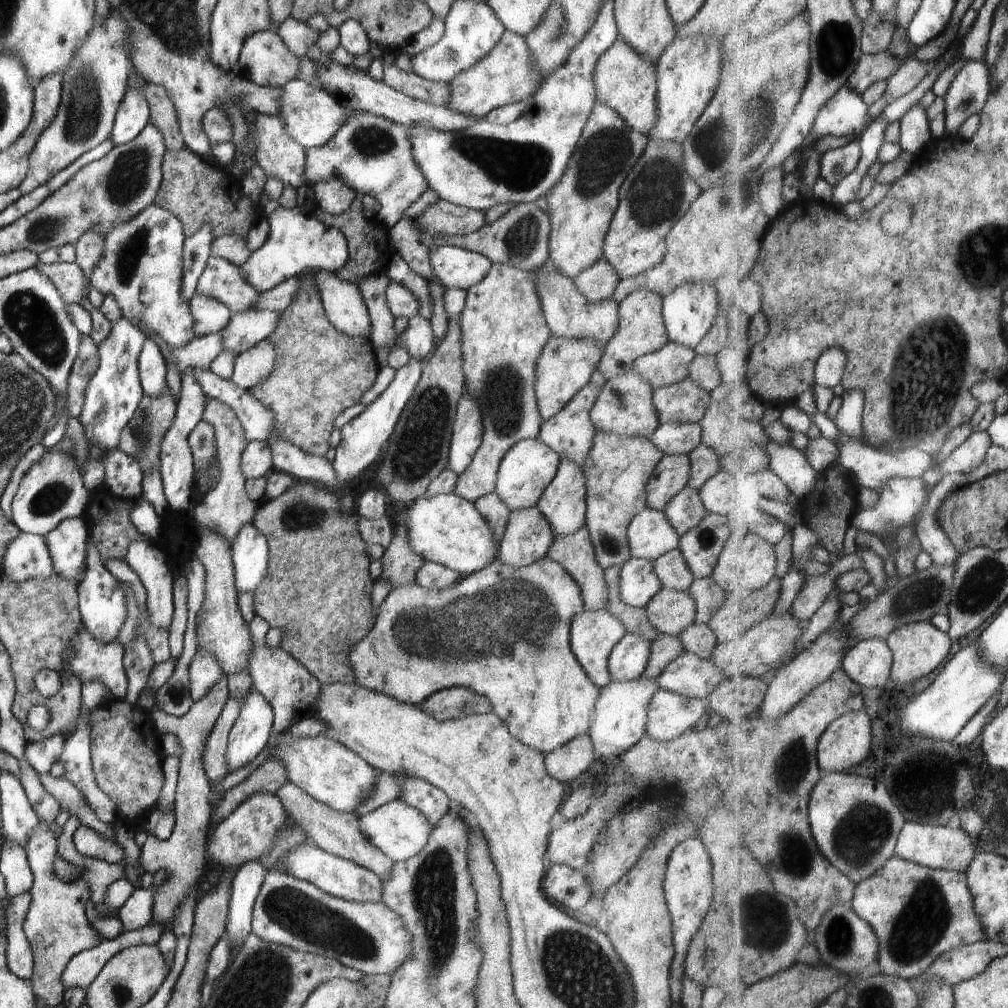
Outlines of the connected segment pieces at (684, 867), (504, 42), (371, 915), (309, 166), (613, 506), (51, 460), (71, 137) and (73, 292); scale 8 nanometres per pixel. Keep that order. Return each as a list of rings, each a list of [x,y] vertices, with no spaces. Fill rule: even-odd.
[[[698,835],[679,843],[667,858],[663,888],[666,905],[672,918],[672,936],[674,936],[675,955],[671,964],[669,984],[672,1003],[682,1003],[683,1000],[682,984],[686,978],[685,961],[692,938],[700,930],[700,926],[704,922],[704,916],[706,916],[706,912],[710,910],[712,904],[713,870],[706,846],[702,844],[702,840],[698,838]]]
[[[506,31],[502,40],[494,46],[494,50],[484,56],[478,64],[474,64],[470,70],[460,72],[449,83],[452,94],[450,102],[446,102],[446,108],[464,116],[468,114],[472,118],[484,118],[496,108],[530,100],[544,81],[536,64],[530,62],[530,50],[524,36]]]
[[[274,870],[266,872],[265,882],[256,898],[253,907],[252,933],[264,942],[289,946],[292,950],[298,950],[300,954],[318,954],[338,960],[343,966],[360,970],[366,975],[394,974],[398,966],[402,966],[412,958],[412,936],[408,934],[402,918],[388,906],[383,903],[348,902],[334,898],[310,882]]]
[[[357,112],[346,118],[346,124],[336,132],[332,142],[320,148],[306,149],[304,185],[313,187],[320,180],[340,178],[359,196],[378,198],[380,208],[376,221],[388,232],[401,220],[410,204],[414,204],[430,186],[412,154],[410,130],[376,114]]]
[[[595,432],[590,453],[584,460],[583,470],[586,478],[586,520],[590,532],[596,562],[603,570],[614,566],[622,568],[630,557],[627,534],[630,522],[647,508],[646,486],[652,478],[654,468],[662,460],[664,454],[652,443],[650,436],[623,436],[606,432]]]
[[[47,452],[38,464],[24,474],[22,484],[12,500],[11,522],[22,532],[30,535],[46,536],[54,531],[62,520],[83,517],[86,515],[87,504],[91,493],[86,490],[79,474],[75,456],[68,452],[54,454]]]
[[[110,11],[106,20],[94,16],[86,42],[78,48],[74,62],[61,74],[62,100],[52,123],[40,134],[28,160],[28,173],[19,187],[22,195],[47,184],[58,172],[108,140],[114,120],[126,92],[126,78],[133,66],[130,62],[128,26]]]
[[[76,262],[39,264],[38,266],[42,274],[46,274],[54,282],[60,296],[64,298],[64,302],[68,302],[68,305],[81,304],[88,298],[91,283]]]

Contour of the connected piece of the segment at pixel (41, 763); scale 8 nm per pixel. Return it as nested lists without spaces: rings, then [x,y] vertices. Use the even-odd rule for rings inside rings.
[[[64,736],[46,738],[44,742],[27,742],[25,758],[38,775],[48,774],[52,764],[56,763],[56,760],[62,754],[66,742]]]

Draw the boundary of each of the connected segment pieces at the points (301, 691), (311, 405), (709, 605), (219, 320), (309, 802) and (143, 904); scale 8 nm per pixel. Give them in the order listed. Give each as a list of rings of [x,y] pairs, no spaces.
[[[258,616],[250,623],[250,636],[252,636],[252,652],[250,652],[250,672],[253,688],[270,702],[273,713],[273,735],[288,732],[292,726],[313,715],[316,700],[320,696],[322,684],[290,654],[282,648],[269,648],[263,641],[267,623]]]
[[[306,270],[292,280],[290,304],[282,311],[278,326],[274,326],[274,332],[268,338],[276,352],[276,364],[270,376],[250,388],[248,392],[266,408],[274,412],[274,432],[270,434],[272,440],[286,440],[292,446],[312,456],[326,457],[329,450],[329,437],[334,429],[334,420],[340,414],[360,403],[362,394],[366,394],[379,374],[374,347],[367,338],[350,338],[346,334],[338,332],[326,318],[320,294],[318,294],[318,282],[314,282],[315,270]]]
[[[711,577],[696,578],[687,592],[694,596],[696,602],[695,623],[704,625],[724,606],[729,597]]]
[[[196,291],[193,293],[188,308],[192,316],[194,338],[222,331],[232,316],[224,304],[212,298],[206,298],[204,294],[200,296]]]
[[[289,781],[278,788],[276,797],[280,798],[287,814],[290,814],[294,821],[302,826],[306,836],[310,836],[310,843],[333,856],[350,860],[358,866],[374,871],[382,881],[390,880],[392,866],[396,862],[393,862],[386,854],[383,854],[374,844],[371,844],[362,836],[362,832],[358,830],[358,817],[354,814],[340,814],[340,812],[328,808],[328,806],[317,802],[312,796],[308,796],[302,788]]]
[[[136,889],[124,902],[115,916],[120,920],[124,931],[133,932],[144,929],[152,920],[152,908],[154,908],[154,894],[150,889]]]

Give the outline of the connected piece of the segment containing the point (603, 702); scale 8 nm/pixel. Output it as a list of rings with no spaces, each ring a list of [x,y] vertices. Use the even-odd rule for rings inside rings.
[[[646,674],[631,680],[611,680],[608,686],[600,689],[594,708],[594,721],[589,732],[596,761],[604,756],[608,758],[623,755],[645,736],[648,707],[658,690],[656,678],[646,678]]]

